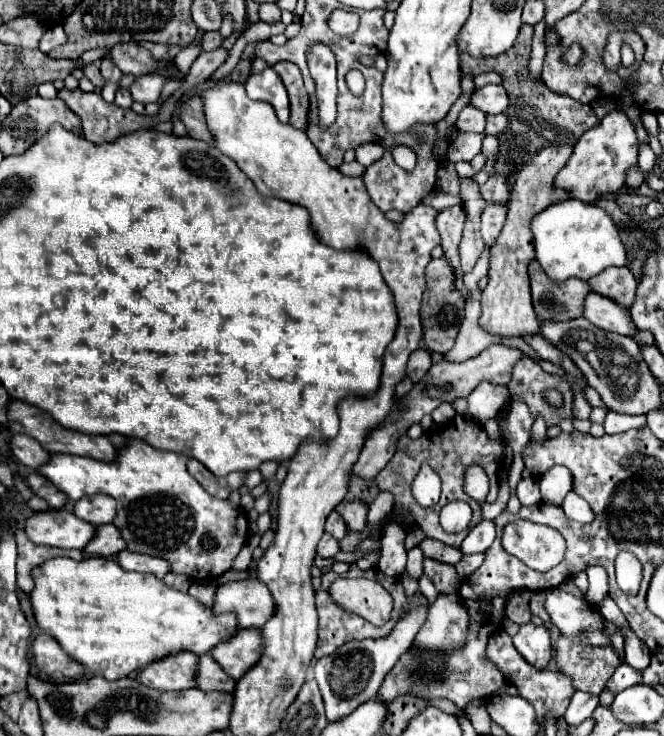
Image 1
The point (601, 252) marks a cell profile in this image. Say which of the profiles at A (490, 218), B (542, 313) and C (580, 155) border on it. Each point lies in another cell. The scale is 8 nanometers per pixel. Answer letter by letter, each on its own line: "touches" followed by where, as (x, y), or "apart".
A: apart
B: touches (554, 279)
C: touches (581, 201)

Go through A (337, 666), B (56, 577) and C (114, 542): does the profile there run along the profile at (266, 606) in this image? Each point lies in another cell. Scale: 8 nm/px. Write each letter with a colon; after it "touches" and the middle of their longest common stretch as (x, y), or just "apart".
A: apart
B: touches (227, 611)
C: apart

